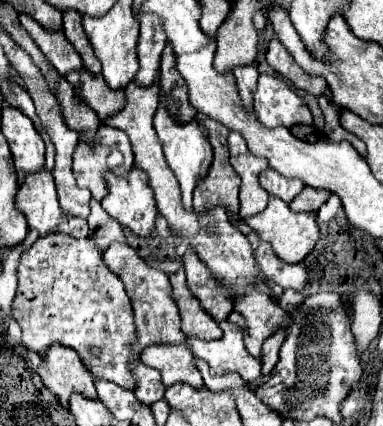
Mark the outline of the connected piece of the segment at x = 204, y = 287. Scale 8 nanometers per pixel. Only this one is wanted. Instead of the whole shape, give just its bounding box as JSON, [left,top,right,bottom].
[182,248,232,322]

